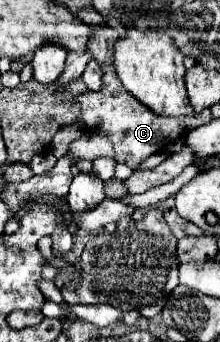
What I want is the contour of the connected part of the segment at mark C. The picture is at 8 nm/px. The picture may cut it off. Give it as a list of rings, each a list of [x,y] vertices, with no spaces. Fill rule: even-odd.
[[[90,27],[90,29],[94,31],[94,37],[88,43],[88,51],[100,63],[104,75],[102,75],[102,87],[98,91],[84,91],[82,95],[76,97],[76,101],[80,103],[80,119],[78,121],[82,125],[86,125],[90,131],[112,141],[114,159],[118,163],[124,163],[130,169],[138,169],[144,159],[162,151],[168,143],[180,139],[186,133],[186,129],[180,123],[180,119],[172,119],[172,117],[164,117],[164,115],[156,115],[156,113],[148,111],[138,99],[134,99],[122,87],[122,83],[114,71],[114,43],[118,41],[118,37],[122,33],[112,27]]]

